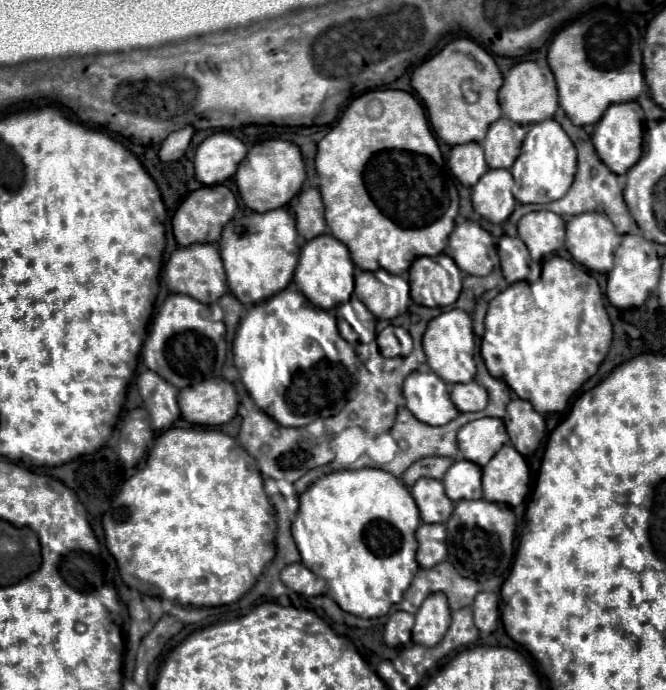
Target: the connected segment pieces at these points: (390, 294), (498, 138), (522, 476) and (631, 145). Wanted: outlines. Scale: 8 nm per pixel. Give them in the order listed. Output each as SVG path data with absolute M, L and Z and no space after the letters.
M384 269L375 272L358 272L354 296L366 304L366 308L378 320L392 320L404 314L411 303L410 286L405 277Z
M506 116L496 120L482 142L486 162L490 168L510 168L520 154L520 142L524 136L524 128L520 128L520 140L516 136L516 124Z
M502 446L496 456L482 468L484 500L518 506L528 494L528 464L514 446Z
M620 102L620 104L612 104L604 112L604 118L594 126L592 144L594 144L600 160L614 174L626 174L640 160L644 120L644 112L638 102Z

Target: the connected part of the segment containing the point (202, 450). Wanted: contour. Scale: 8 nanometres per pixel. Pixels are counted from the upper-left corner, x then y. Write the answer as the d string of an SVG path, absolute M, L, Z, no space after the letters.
M170 428L164 434L160 434L148 452L146 466L122 484L116 500L112 502L110 512L102 520L102 526L106 532L106 548L116 558L122 580L130 588L140 590L142 594L148 594L154 598L168 598L182 606L224 606L224 604L238 602L256 584L258 576L264 572L264 566L276 554L274 508L270 506L270 500L264 494L262 476L256 466L256 460L242 446L238 446L234 438L226 436L220 430L212 430L212 428Z

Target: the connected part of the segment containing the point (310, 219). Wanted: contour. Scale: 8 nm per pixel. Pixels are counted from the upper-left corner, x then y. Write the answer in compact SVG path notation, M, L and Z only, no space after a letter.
M306 188L296 196L294 214L296 214L296 228L304 240L312 240L326 232L324 204L318 188Z

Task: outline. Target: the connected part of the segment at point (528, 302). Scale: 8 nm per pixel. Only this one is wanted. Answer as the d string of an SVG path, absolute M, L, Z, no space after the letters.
M560 256L548 258L542 266L540 280L536 284L530 284L530 288L528 282L514 282L490 301L488 310L492 312L488 312L484 320L486 330L481 340L480 354L484 358L488 372L494 378L506 382L522 400L530 400L536 412L566 415L579 392L582 394L582 384L596 374L600 362L606 358L612 342L612 324L606 314L604 297L598 288L598 282L586 270L578 268L570 260Z

